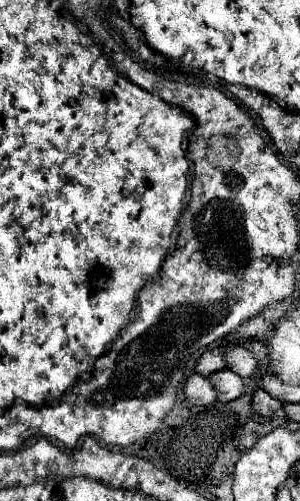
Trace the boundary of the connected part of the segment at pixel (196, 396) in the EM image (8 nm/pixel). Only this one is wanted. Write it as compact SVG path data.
M191 374L183 390L185 390L187 400L193 404L215 404L217 400L217 392L213 384L209 382L207 376L201 376L201 374Z

